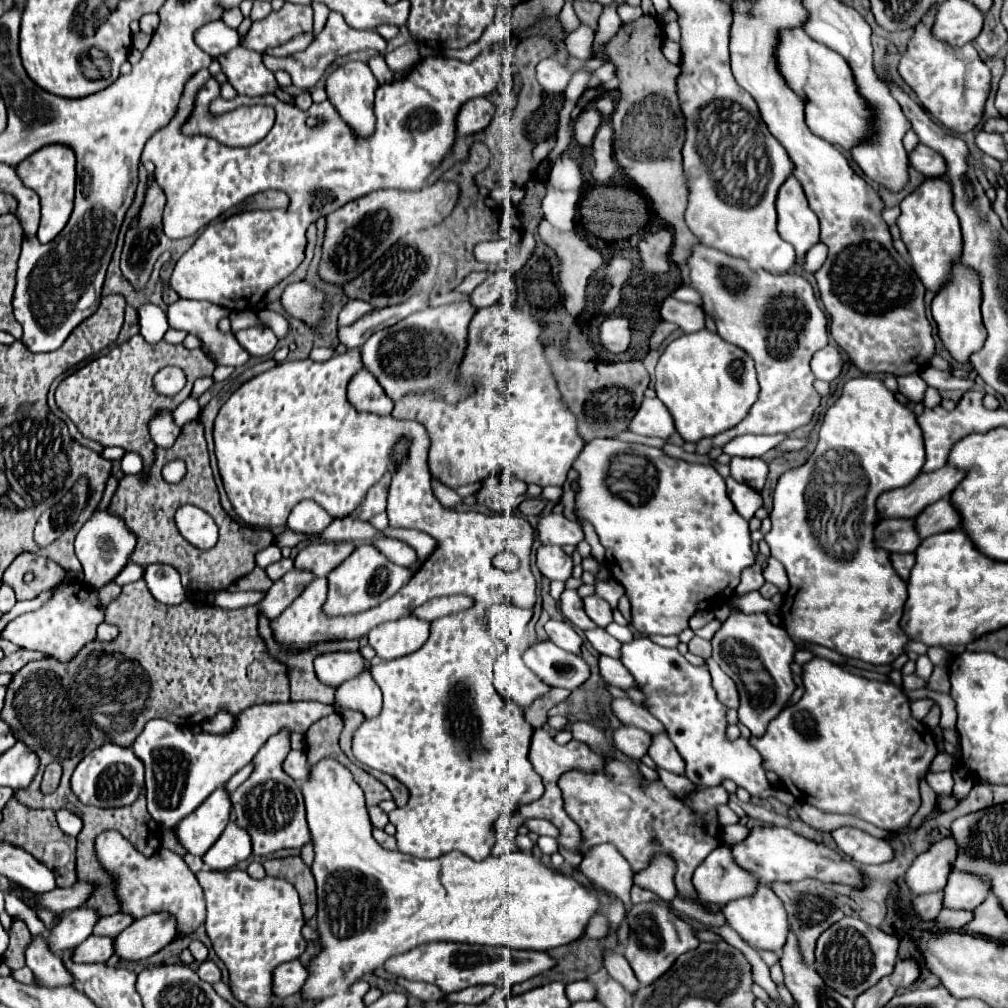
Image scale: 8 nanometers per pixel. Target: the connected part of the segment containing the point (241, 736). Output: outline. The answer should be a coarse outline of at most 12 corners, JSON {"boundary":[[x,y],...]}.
{"boundary":[[253,705],[223,735],[153,719],[133,745],[147,809],[175,827],[281,729],[334,711]]}

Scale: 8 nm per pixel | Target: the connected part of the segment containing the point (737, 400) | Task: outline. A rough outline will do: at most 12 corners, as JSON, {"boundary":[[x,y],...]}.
{"boundary":[[701,329],[667,345],[657,397],[683,441],[747,417],[753,359]]}

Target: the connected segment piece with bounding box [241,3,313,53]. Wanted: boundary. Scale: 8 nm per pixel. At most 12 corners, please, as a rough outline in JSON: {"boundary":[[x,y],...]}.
{"boundary":[[285,3],[241,45],[263,53],[313,29],[311,5]]}

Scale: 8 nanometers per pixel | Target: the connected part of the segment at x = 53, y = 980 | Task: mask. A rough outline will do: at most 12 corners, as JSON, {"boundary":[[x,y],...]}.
{"boundary":[[43,935],[25,951],[37,985],[71,985],[73,977]]}

